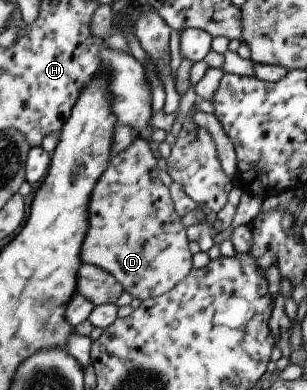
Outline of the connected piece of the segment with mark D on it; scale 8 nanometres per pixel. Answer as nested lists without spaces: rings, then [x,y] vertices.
[[[139,136],[122,154],[112,154],[106,170],[96,180],[88,196],[88,227],[80,244],[80,262],[96,266],[109,273],[132,298],[147,300],[168,292],[193,269],[188,238],[174,212],[169,188],[158,178],[157,156]]]

